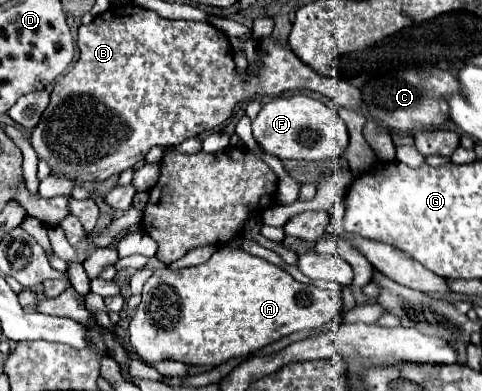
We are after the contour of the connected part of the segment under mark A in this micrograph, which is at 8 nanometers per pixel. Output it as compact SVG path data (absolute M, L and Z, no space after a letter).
M225 246L219 248L205 264L183 270L155 270L143 286L143 300L129 324L131 346L145 362L179 360L193 366L219 366L229 358L249 356L293 332L319 328L335 320L341 314L343 304L345 302L339 292L301 284L283 268L239 248Z

